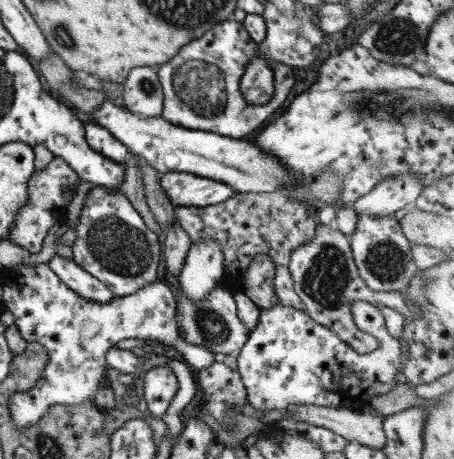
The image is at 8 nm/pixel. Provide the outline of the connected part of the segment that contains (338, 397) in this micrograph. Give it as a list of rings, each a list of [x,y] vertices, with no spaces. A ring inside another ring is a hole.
[[[363,301],[350,305],[355,327],[379,342],[375,351],[363,354],[352,350],[323,325],[317,325],[304,311],[291,308],[276,303],[260,311],[257,326],[236,356],[236,372],[253,409],[285,409],[291,404],[361,409],[371,404],[373,398],[394,389],[395,374],[400,370],[400,343],[389,337],[377,306]]]

